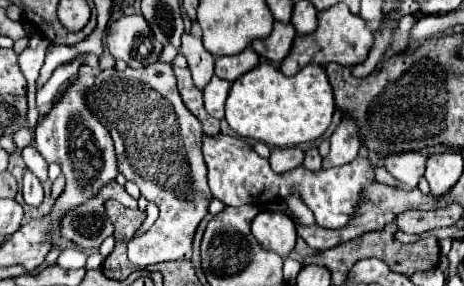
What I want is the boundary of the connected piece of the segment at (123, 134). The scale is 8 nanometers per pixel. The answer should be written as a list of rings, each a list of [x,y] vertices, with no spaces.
[[[158,62],[150,68],[124,72],[102,70],[86,100],[112,134],[120,172],[140,188],[148,202],[160,208],[160,216],[150,230],[128,242],[128,260],[138,268],[168,260],[190,260],[194,232],[208,214],[212,192],[200,152],[204,132],[198,118],[180,98],[172,64]]]

